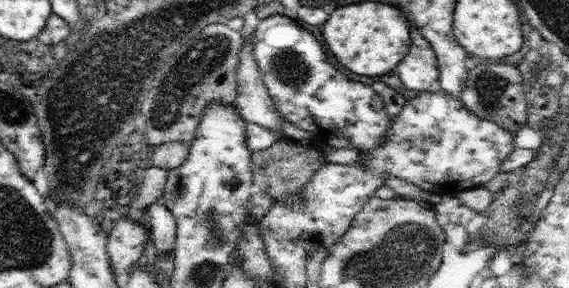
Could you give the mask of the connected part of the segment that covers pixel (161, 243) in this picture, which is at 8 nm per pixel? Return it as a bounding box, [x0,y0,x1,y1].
[146,198,176,256]

